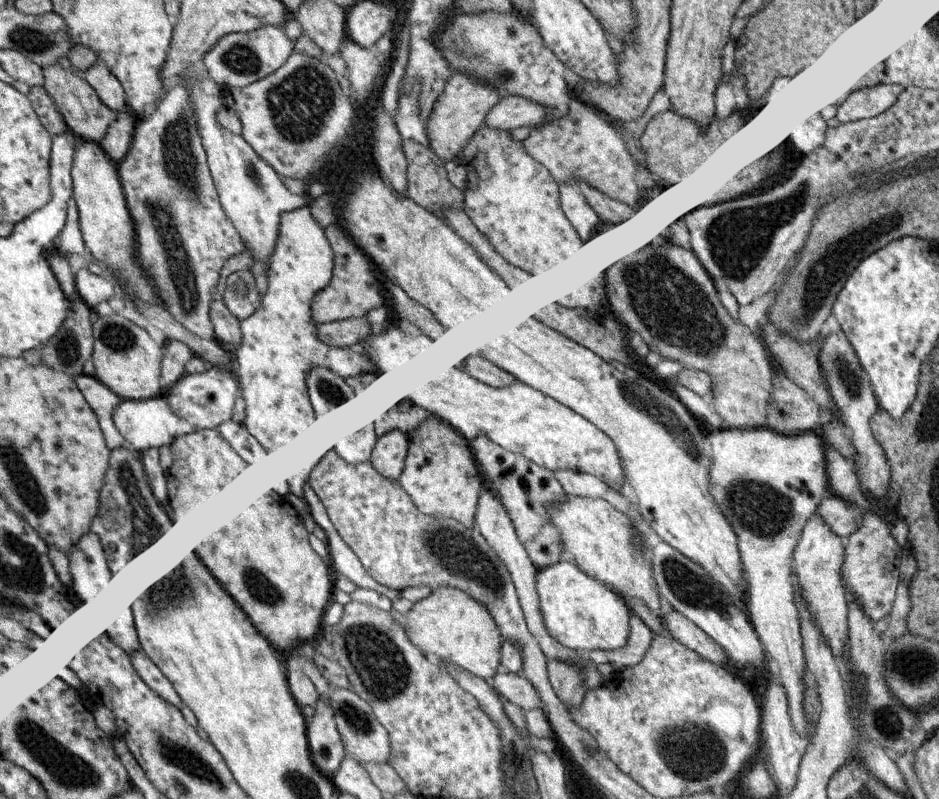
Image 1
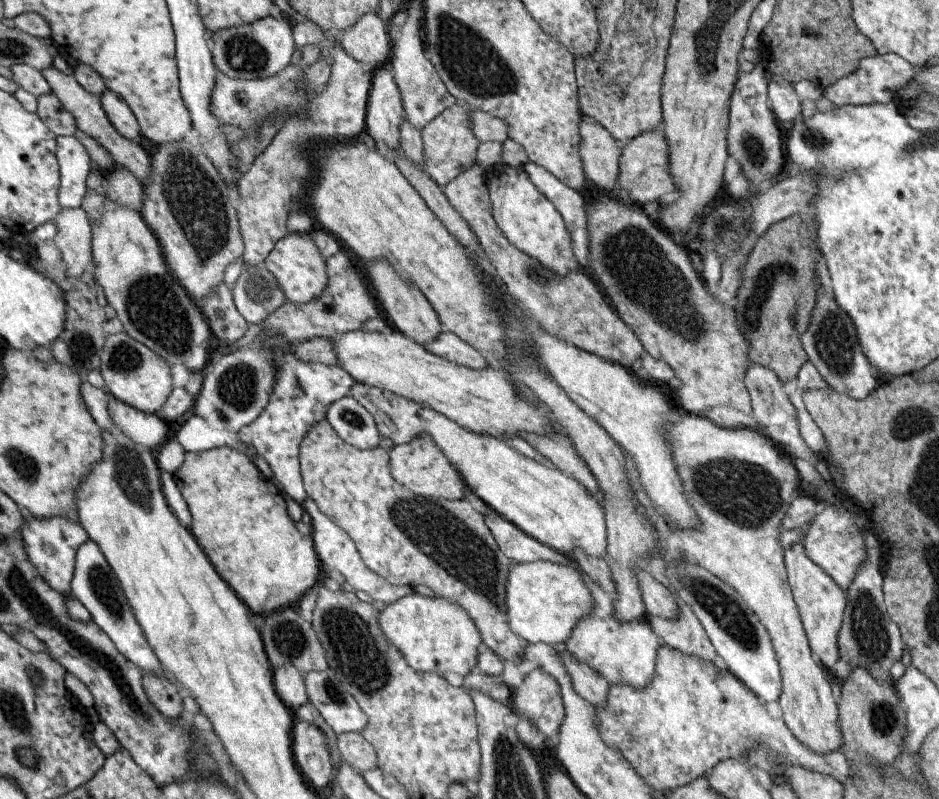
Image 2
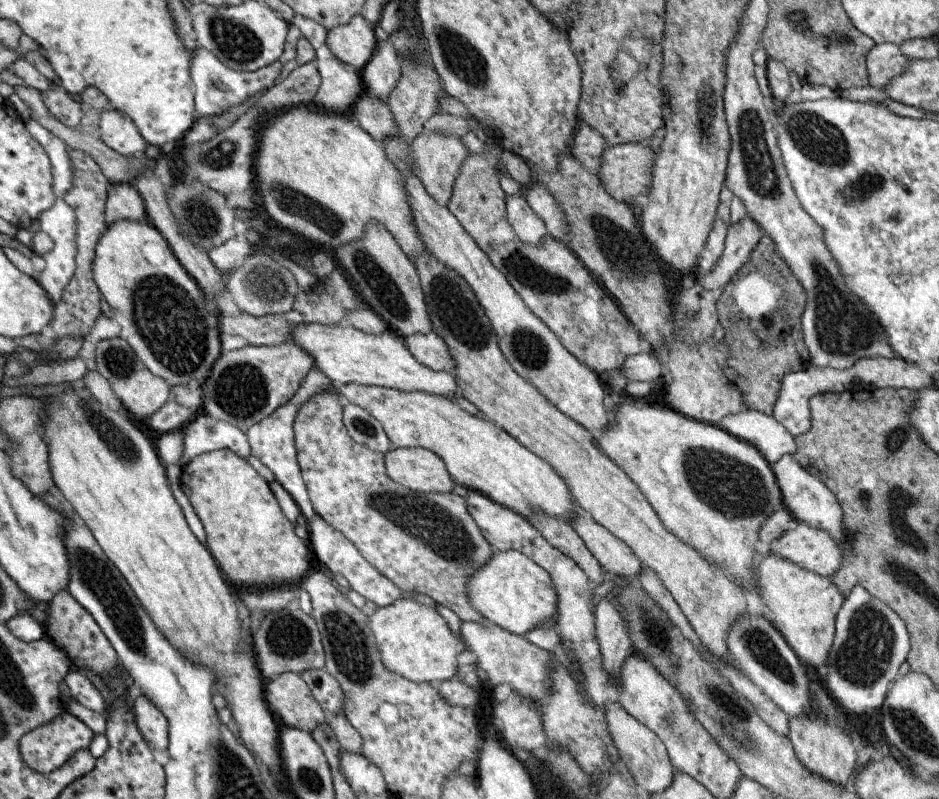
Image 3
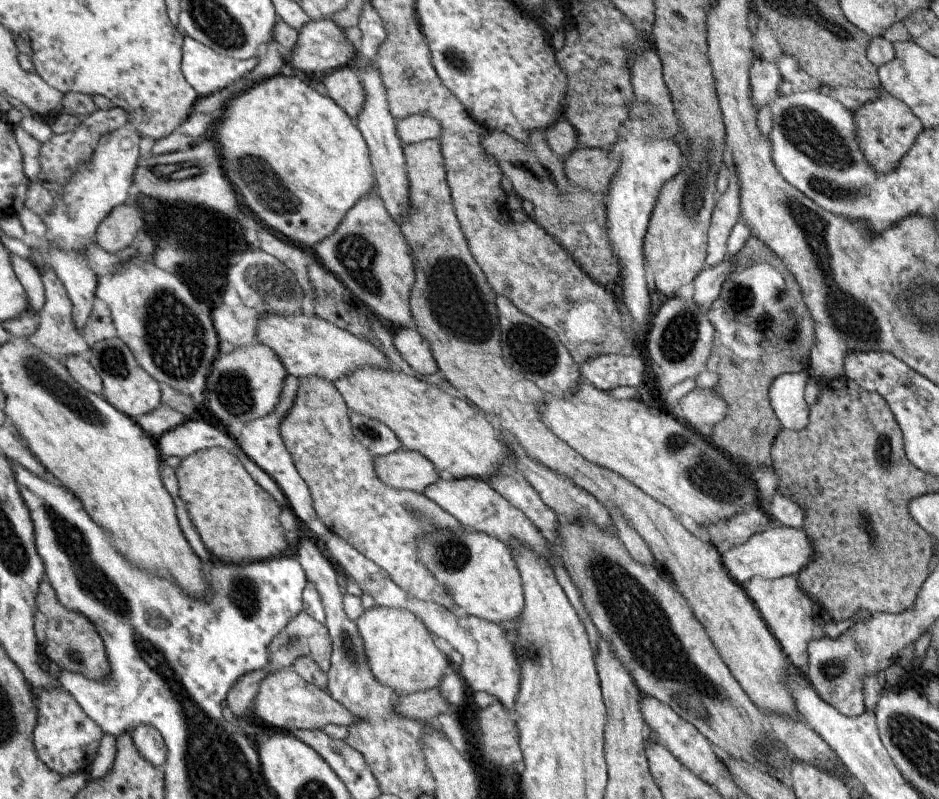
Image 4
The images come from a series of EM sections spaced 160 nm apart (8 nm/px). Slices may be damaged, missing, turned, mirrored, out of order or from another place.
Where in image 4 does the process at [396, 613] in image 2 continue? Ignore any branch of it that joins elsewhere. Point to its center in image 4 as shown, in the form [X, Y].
[401, 652]

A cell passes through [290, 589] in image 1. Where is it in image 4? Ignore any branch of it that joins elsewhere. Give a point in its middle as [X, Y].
[240, 522]

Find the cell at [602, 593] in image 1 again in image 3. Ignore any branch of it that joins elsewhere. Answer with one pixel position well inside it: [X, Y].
[511, 592]

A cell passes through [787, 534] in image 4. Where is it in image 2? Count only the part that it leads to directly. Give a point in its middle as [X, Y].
[832, 540]

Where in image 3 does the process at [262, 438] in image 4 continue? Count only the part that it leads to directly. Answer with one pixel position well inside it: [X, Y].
[274, 442]

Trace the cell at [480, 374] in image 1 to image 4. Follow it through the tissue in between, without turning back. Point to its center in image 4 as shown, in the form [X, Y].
[411, 347]

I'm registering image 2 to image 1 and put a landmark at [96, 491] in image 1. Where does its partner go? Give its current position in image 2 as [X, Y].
[105, 503]

